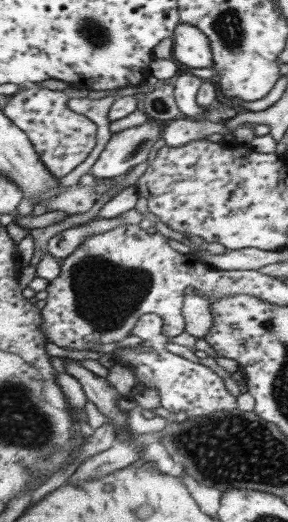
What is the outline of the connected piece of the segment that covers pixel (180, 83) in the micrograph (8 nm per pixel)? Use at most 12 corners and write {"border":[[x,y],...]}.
{"border":[[182,74],[175,80],[175,98],[192,120],[207,114],[198,102],[204,79]]}

